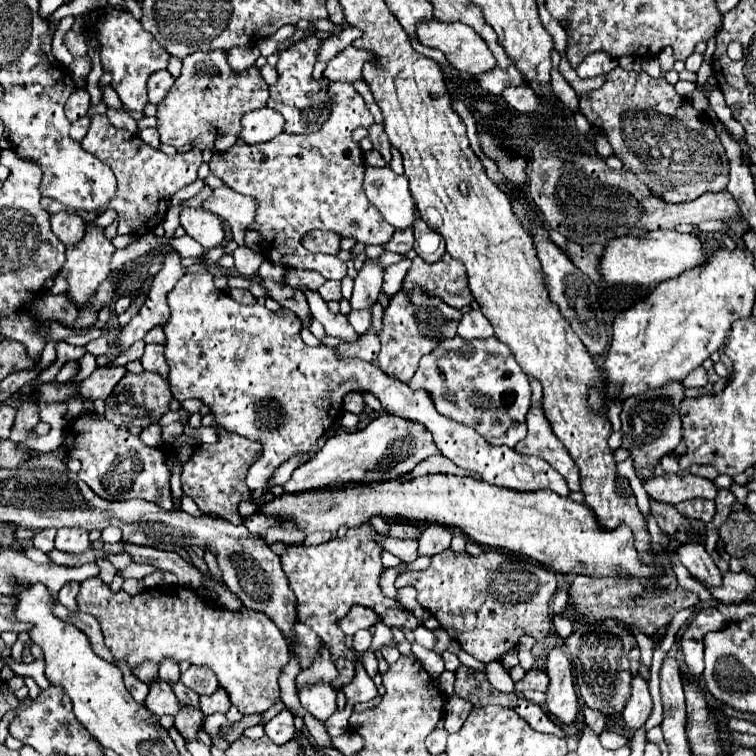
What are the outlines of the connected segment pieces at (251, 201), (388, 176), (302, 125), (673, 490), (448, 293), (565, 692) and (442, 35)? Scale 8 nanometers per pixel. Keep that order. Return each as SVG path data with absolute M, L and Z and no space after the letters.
M220 187L220 189L214 189L214 195L208 197L202 207L206 211L216 213L222 221L226 221L232 229L234 241L238 245L244 245L244 233L248 225L254 221L256 209L258 209L254 197L246 197L228 187Z
M366 167L362 187L368 201L380 211L384 221L396 229L412 227L416 219L414 201L404 175L396 175L390 167Z
M310 37L278 53L276 71L280 79L276 85L270 87L268 107L282 113L282 117L286 119L286 125L284 125L286 133L314 133L316 129L320 129L320 125L328 117L328 109L330 109L328 95L326 95L328 83L312 79L312 67L316 63L316 45L320 45L320 39Z
M668 473L656 475L644 483L644 489L652 499L662 503L672 503L672 505L696 497L714 499L718 495L718 487L710 479L696 477L690 473L684 477L668 475Z
M448 253L436 263L426 263L424 259L416 257L404 279L404 289L414 285L420 285L424 293L436 295L456 309L462 309L474 301L468 289L468 277L464 277L464 265L448 257Z
M552 649L546 661L550 685L546 691L546 709L558 723L570 725L578 715L578 697L574 691L572 663L560 649Z
M424 21L418 25L416 33L422 45L444 51L448 61L462 73L482 75L496 67L496 59L486 41L464 23Z

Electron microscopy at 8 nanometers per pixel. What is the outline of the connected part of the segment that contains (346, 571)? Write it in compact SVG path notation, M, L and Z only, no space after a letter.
M362 525L356 529L348 529L346 537L336 537L316 547L306 547L302 543L290 545L288 551L282 555L282 569L288 577L290 589L296 595L298 619L304 625L308 625L312 631L316 631L318 637L328 645L330 657L334 663L342 657L356 665L354 679L340 688L347 698L345 708L334 713L324 723L330 737L337 737L348 731L350 728L348 720L356 703L367 702L378 696L377 688L366 673L358 655L344 643L346 635L338 625L344 613L348 613L354 603L360 603L364 607L376 607L376 613L380 613L380 617L384 619L384 623L388 623L390 629L414 633L420 627L420 621L412 613L404 611L394 599L388 599L386 595L382 595L380 585L378 585L378 577L384 569L380 563L382 547L372 539L372 531L374 531L372 525Z

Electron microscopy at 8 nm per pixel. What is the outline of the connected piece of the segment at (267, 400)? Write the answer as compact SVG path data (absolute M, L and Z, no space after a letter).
M198 271L194 275L184 275L178 279L176 287L168 293L170 319L164 325L164 355L170 365L170 385L176 399L198 397L202 399L214 413L216 423L224 429L244 435L248 439L264 441L266 449L266 469L260 473L260 485L266 485L274 471L294 455L310 451L316 441L336 423L342 413L342 397L350 391L374 393L380 399L380 405L386 413L396 417L404 417L410 421L422 423L434 437L438 451L454 461L460 469L466 469L470 475L476 473L482 481L492 485L516 489L516 491L536 491L536 489L552 489L554 493L568 497L570 489L548 463L540 457L530 457L510 449L506 445L490 445L476 433L472 427L460 425L444 415L440 415L434 407L430 393L424 389L410 389L408 383L400 383L394 377L382 373L382 369L374 363L362 359L340 359L332 347L308 347L300 337L300 319L294 311L282 307L280 311L268 311L264 305L240 305L226 291L220 291L212 283L212 275L206 271Z

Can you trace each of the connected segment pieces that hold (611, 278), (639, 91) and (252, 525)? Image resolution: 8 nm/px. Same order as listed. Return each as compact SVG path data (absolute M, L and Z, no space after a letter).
M648 231L644 237L618 237L612 239L604 251L600 261L600 271L606 283L638 283L638 285L652 285L674 279L684 271L704 267L710 259L712 251L706 243L692 235L692 233L678 233L678 231Z
M616 67L608 73L606 83L580 97L580 109L584 117L600 127L612 149L614 155L624 163L628 171L632 171L640 181L644 181L662 201L668 203L682 203L700 197L706 191L722 191L728 185L728 159L724 157L724 149L720 141L716 141L716 133L712 133L712 125L708 125L710 115L700 113L692 107L692 101L680 97L664 77L652 79L644 71L624 71Z
M254 513L254 515L250 515L250 517L244 519L244 525L246 525L252 533L258 533L258 535L264 535L266 529L272 527L274 523L278 523L276 517L264 517L264 515L258 515L258 513Z

